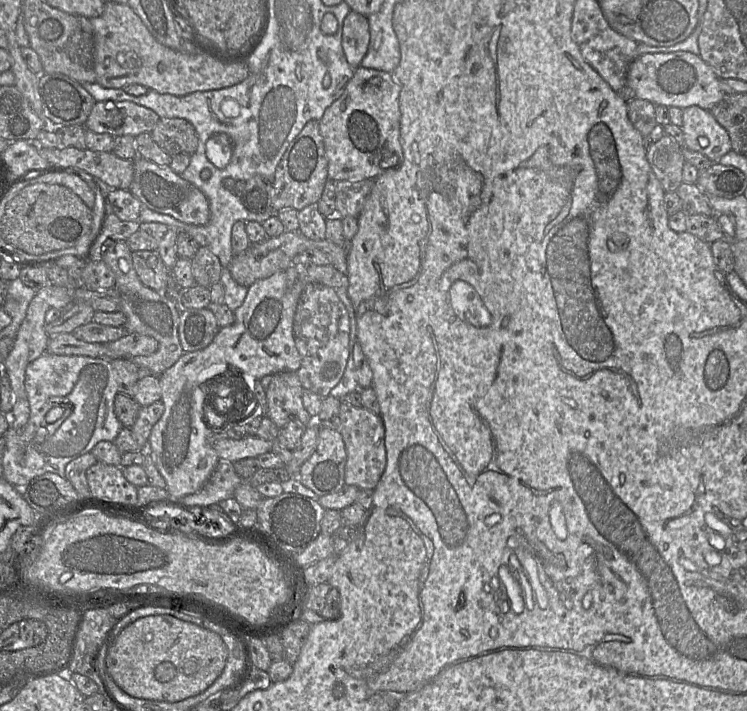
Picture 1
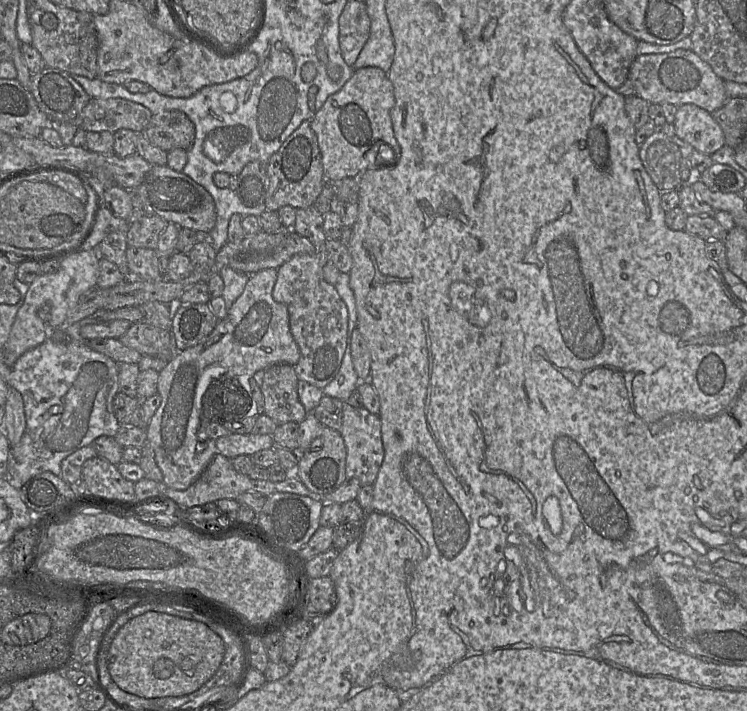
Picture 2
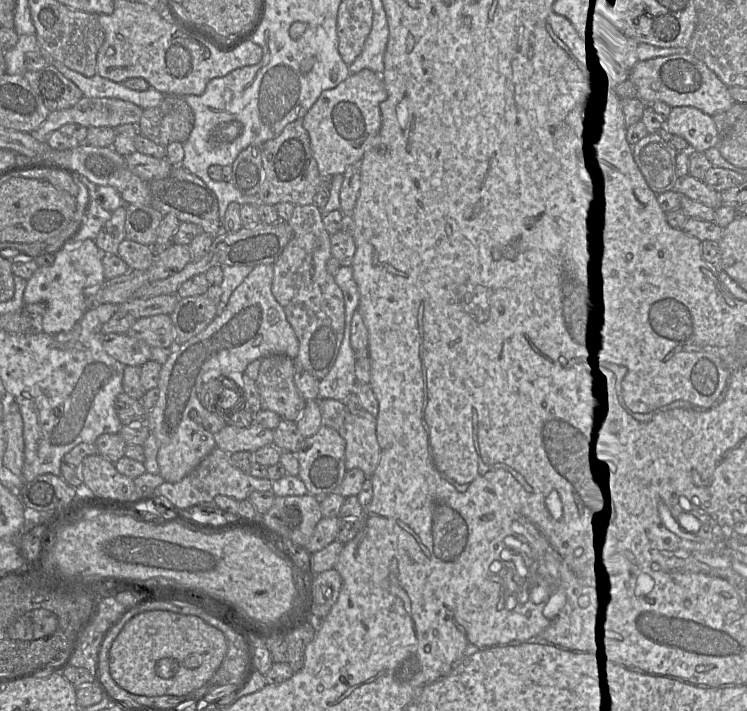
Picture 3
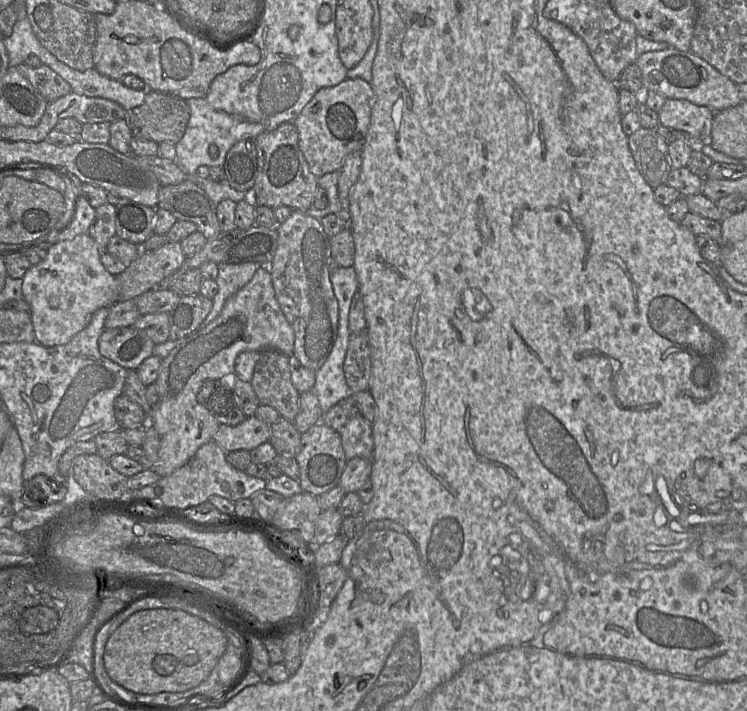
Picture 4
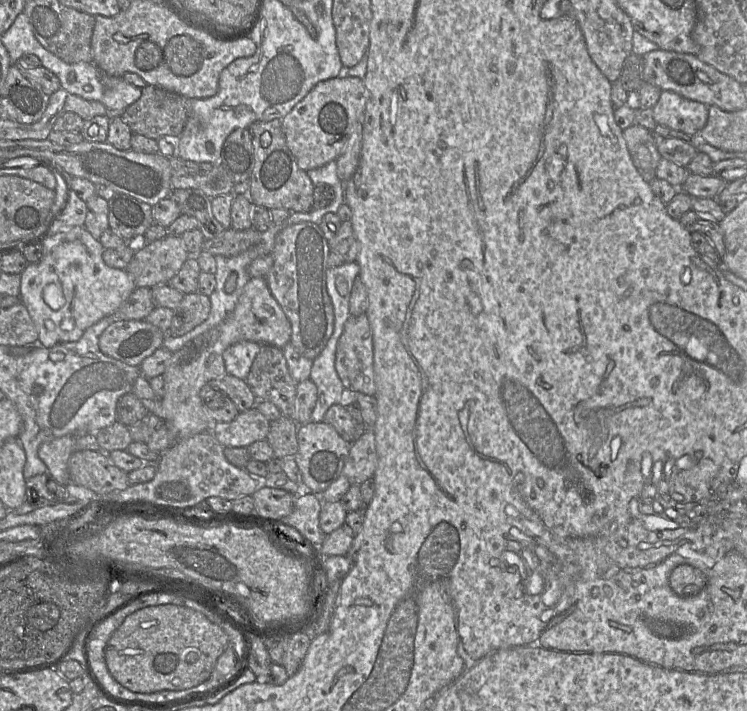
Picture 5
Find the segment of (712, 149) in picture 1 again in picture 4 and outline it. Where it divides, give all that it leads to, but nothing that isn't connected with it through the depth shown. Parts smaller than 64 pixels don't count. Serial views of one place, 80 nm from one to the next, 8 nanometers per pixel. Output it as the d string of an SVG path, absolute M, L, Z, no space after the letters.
M666 99L658 113L660 124L686 132L695 143L709 143L714 111L685 99Z

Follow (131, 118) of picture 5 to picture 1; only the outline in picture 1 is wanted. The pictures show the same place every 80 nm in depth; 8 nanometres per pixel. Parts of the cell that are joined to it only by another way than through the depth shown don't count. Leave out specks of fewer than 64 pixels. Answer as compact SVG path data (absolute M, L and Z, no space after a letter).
M160 118L150 134L170 156L192 155L198 148L197 132L192 123L183 118Z

